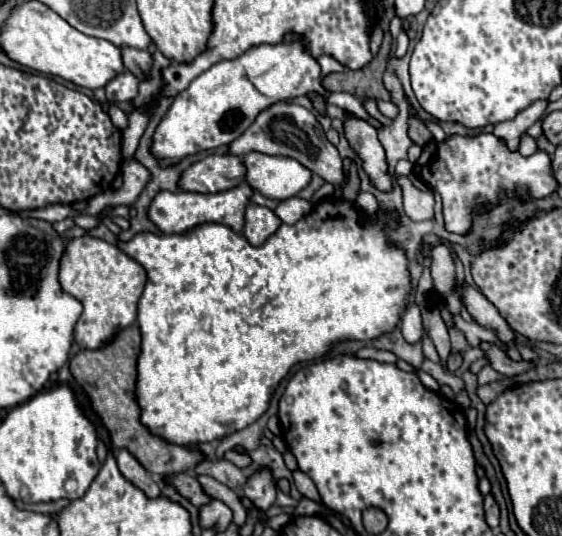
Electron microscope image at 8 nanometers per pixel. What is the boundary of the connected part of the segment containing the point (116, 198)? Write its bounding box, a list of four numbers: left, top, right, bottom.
[86,158,152,216]

